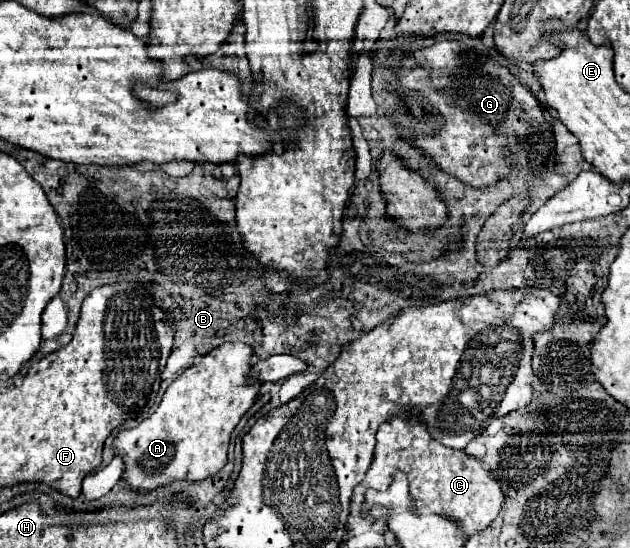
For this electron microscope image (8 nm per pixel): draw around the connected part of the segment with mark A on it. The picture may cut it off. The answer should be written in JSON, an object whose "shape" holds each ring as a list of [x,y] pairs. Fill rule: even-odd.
{"shape":[[[242,341],[222,343],[220,347],[208,351],[198,365],[192,365],[178,379],[174,379],[174,383],[166,389],[158,409],[148,419],[144,419],[134,429],[118,431],[114,439],[114,451],[116,455],[124,457],[124,477],[132,489],[154,489],[158,485],[168,485],[174,479],[202,481],[226,465],[230,435],[240,417],[256,403],[262,385],[260,381],[250,381],[248,373],[252,367],[252,355],[252,347]]]}

